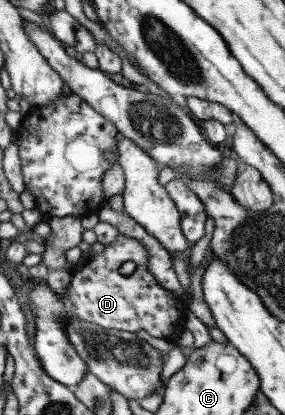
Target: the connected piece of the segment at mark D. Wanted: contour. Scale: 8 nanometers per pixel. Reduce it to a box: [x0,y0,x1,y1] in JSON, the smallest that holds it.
[28,233,189,387]

